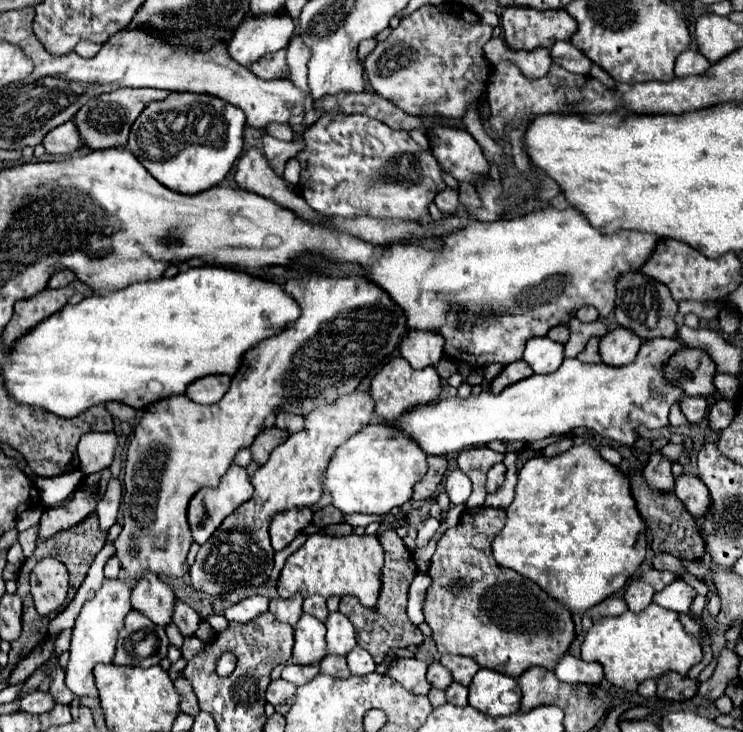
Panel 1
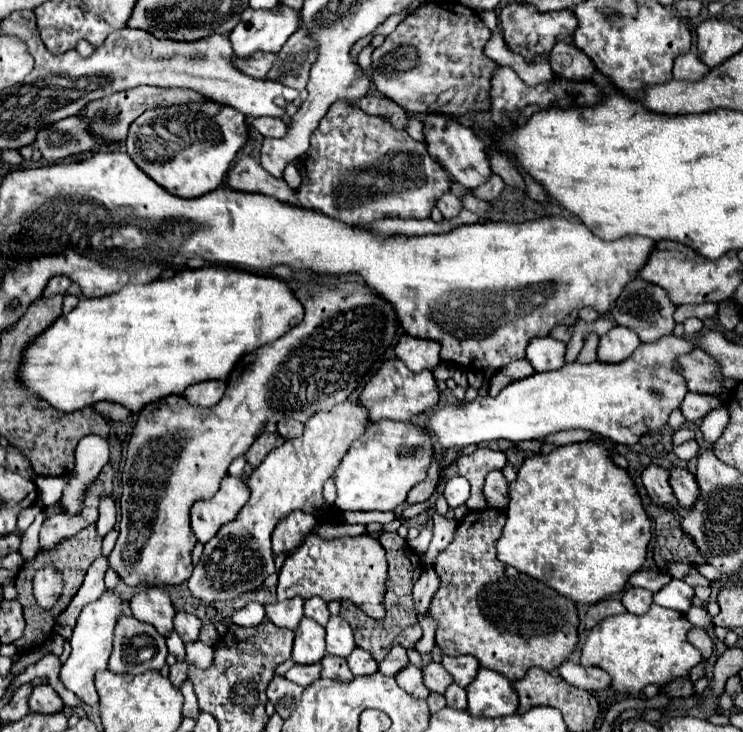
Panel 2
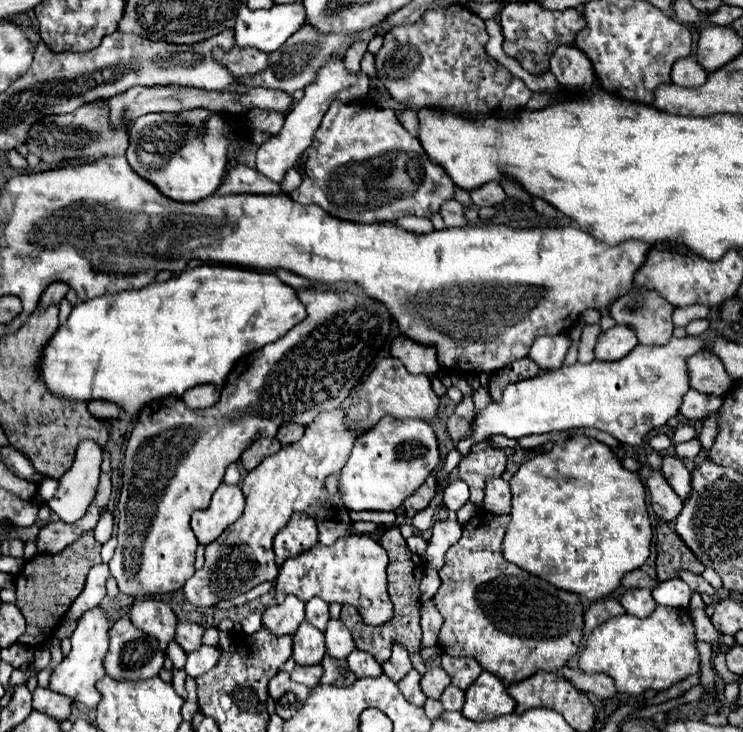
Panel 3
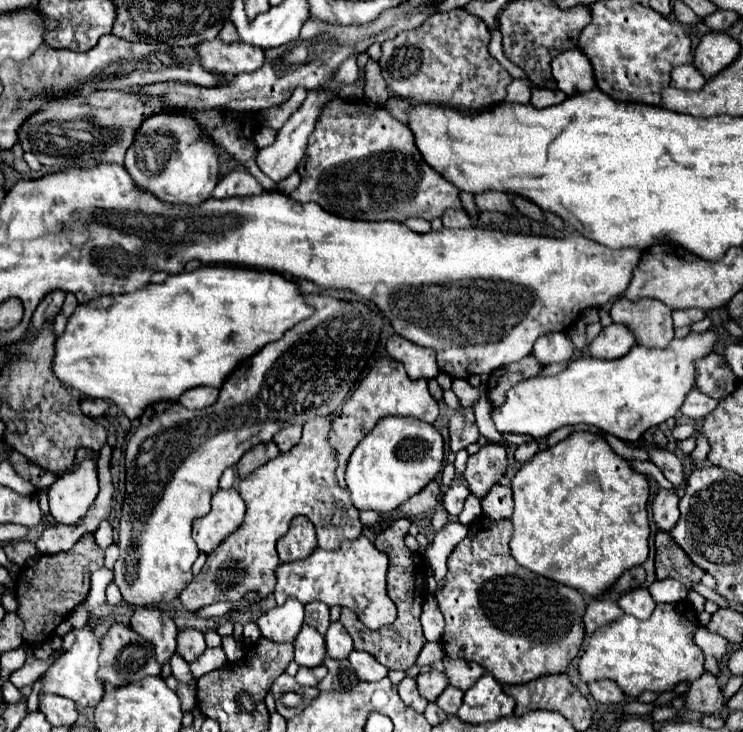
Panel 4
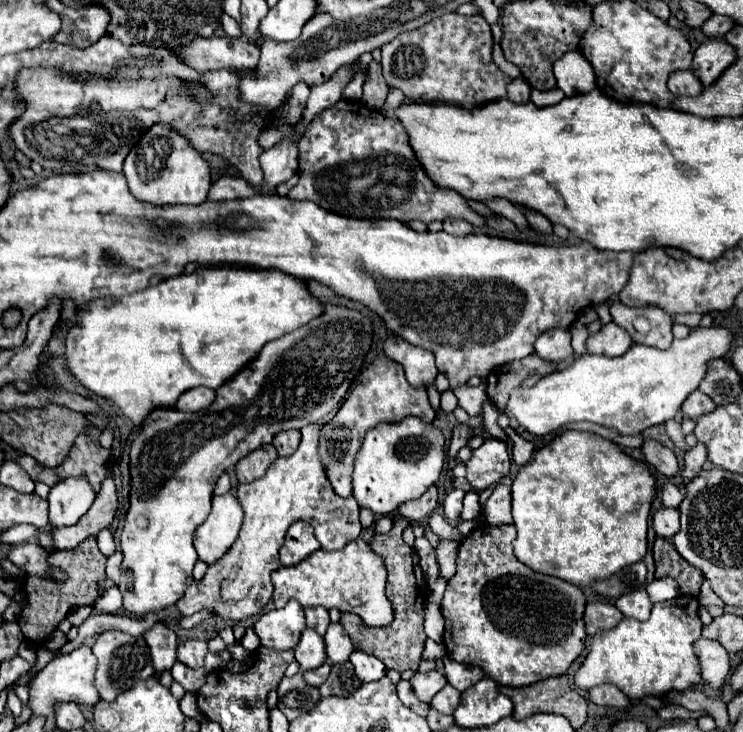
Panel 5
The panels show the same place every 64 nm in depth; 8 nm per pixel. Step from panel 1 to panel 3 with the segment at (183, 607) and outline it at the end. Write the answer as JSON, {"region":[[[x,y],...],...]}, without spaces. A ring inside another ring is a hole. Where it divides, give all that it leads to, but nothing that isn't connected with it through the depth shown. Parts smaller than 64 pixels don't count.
{"region":[[[178,622],[176,642],[182,646],[186,654],[190,654],[202,646],[202,634],[204,634],[202,626],[192,624],[192,622]]]}

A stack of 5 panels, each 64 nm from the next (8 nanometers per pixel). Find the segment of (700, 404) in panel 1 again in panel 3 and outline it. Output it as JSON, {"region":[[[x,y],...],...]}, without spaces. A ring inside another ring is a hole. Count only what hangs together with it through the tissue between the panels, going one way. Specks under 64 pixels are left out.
{"region":[[[690,390],[684,396],[684,404],[680,408],[680,414],[688,420],[702,420],[702,418],[714,414],[720,406],[722,406],[722,398],[708,396],[698,390]]]}

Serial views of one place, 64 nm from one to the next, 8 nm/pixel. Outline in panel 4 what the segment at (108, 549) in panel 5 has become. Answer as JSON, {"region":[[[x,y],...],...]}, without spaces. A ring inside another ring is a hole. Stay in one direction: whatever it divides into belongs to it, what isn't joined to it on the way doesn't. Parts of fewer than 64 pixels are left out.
{"region":[[[104,522],[104,524],[100,524],[100,528],[94,532],[94,536],[96,536],[96,544],[102,548],[102,550],[106,550],[108,546],[112,546],[112,526],[108,524],[108,522]]]}

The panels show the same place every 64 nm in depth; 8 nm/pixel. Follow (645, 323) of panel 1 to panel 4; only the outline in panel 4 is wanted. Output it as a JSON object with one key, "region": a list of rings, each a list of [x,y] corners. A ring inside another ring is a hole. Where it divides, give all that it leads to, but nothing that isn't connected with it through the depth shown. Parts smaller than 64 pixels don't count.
{"region":[[[618,298],[610,316],[616,324],[624,324],[634,334],[636,342],[648,348],[666,348],[674,338],[672,310],[658,300],[640,300],[636,304]]]}

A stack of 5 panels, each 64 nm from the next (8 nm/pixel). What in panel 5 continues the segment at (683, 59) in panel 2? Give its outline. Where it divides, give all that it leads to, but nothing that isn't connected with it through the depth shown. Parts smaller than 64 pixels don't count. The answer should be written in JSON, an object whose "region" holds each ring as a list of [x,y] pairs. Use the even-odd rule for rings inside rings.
{"region":[[[680,70],[680,72],[672,72],[672,76],[668,80],[668,90],[674,96],[692,96],[694,98],[694,96],[700,96],[702,84],[690,70]]]}

